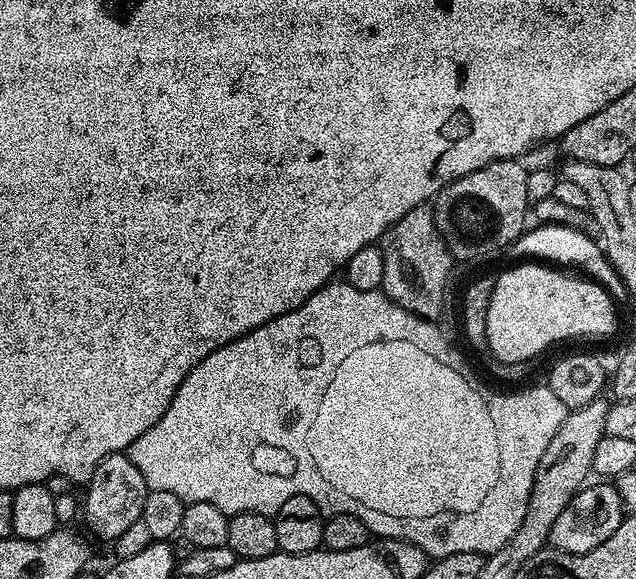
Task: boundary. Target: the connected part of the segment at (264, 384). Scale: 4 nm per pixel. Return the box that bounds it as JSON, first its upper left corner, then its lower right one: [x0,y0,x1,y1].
[128,280,568,560]

